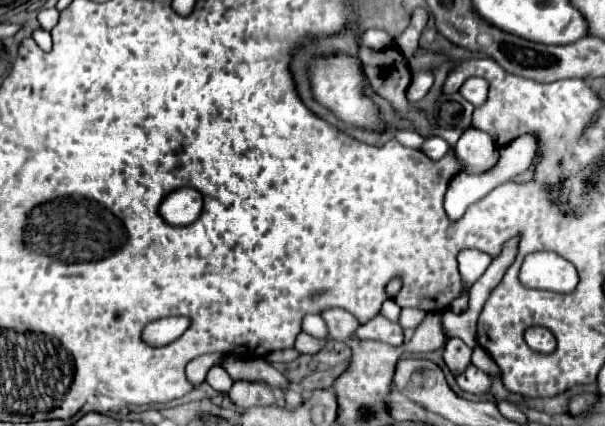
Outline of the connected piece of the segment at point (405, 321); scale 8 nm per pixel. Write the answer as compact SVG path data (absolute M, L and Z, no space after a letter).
M402 309L402 313L400 313L400 325L406 329L406 327L418 327L418 323L424 319L424 311L420 311L420 309Z

